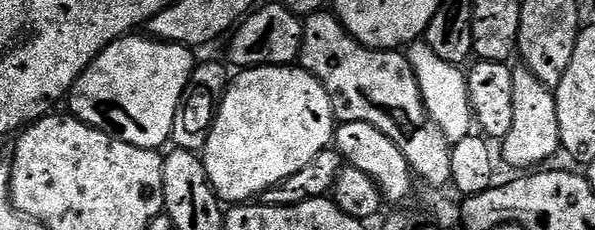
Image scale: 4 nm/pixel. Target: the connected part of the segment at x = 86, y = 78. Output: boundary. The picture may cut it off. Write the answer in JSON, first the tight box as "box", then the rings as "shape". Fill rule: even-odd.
{"box":[67,36,194,150],"shape":[[[137,36],[118,38],[80,74],[77,83],[67,95],[67,103],[69,102],[67,110],[80,122],[94,126],[104,134],[112,134],[114,138],[122,138],[127,144],[135,144],[148,150],[161,150],[164,142],[168,143],[173,137],[177,109],[193,74],[194,51],[187,46],[159,42],[152,36],[133,37]]]}

